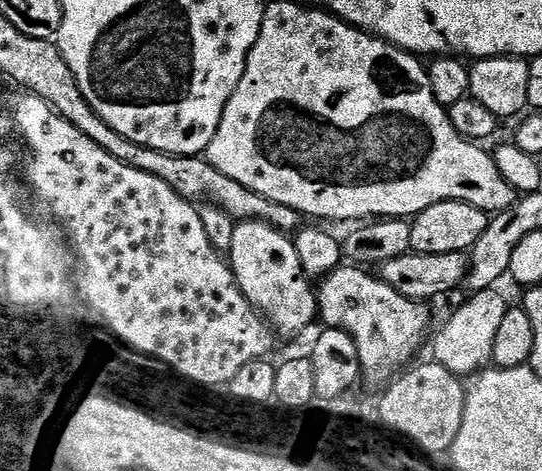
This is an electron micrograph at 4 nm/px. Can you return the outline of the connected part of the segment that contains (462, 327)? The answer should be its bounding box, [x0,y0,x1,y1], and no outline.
[432,291,506,379]

